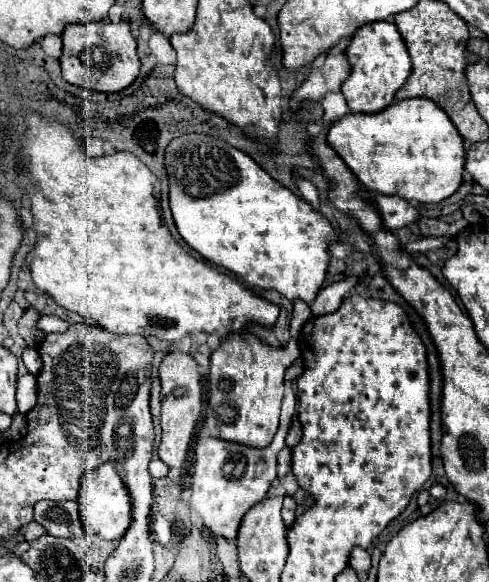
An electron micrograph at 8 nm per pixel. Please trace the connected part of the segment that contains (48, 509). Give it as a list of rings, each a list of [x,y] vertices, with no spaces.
[[[42,500],[34,506],[34,520],[46,528],[48,534],[60,538],[74,538],[84,534],[78,514],[78,502],[52,502]]]

